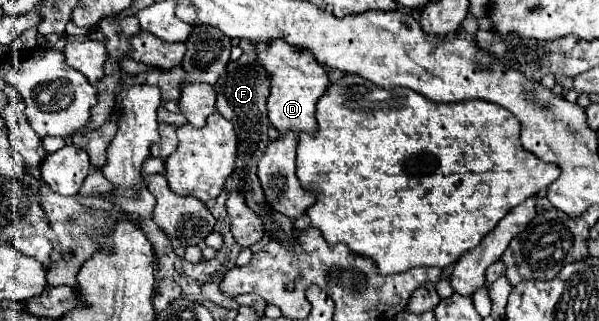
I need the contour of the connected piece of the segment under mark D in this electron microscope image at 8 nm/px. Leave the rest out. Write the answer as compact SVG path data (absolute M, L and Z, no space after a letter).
M272 40L258 54L258 66L266 68L270 80L270 96L268 96L268 118L276 126L278 132L314 132L316 130L316 100L322 96L326 86L330 84L328 74L322 64L316 62L314 54L304 48L290 46L282 40Z

